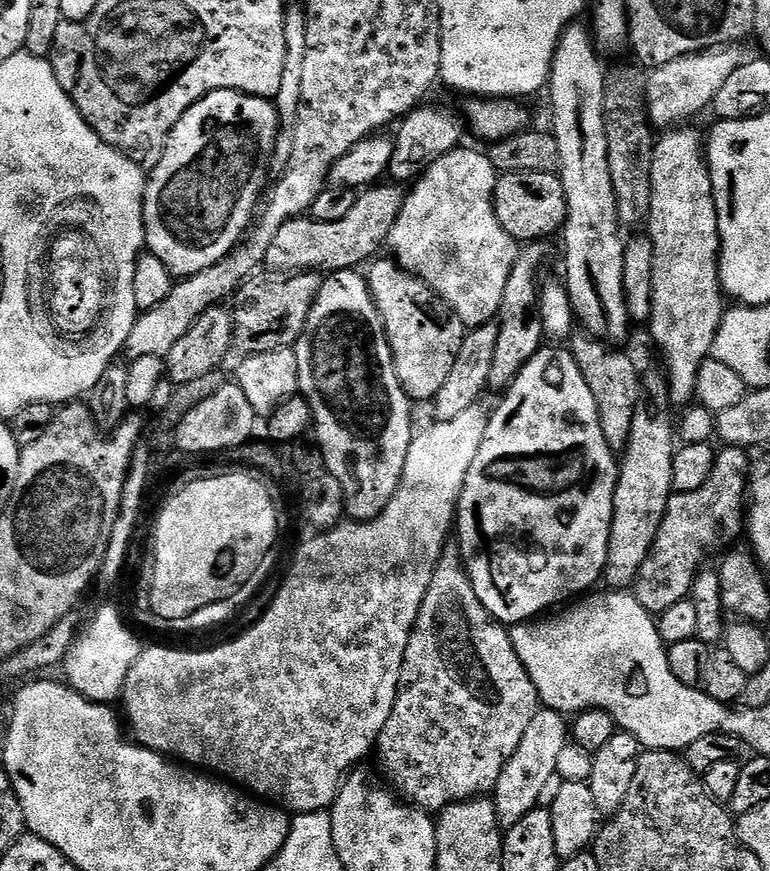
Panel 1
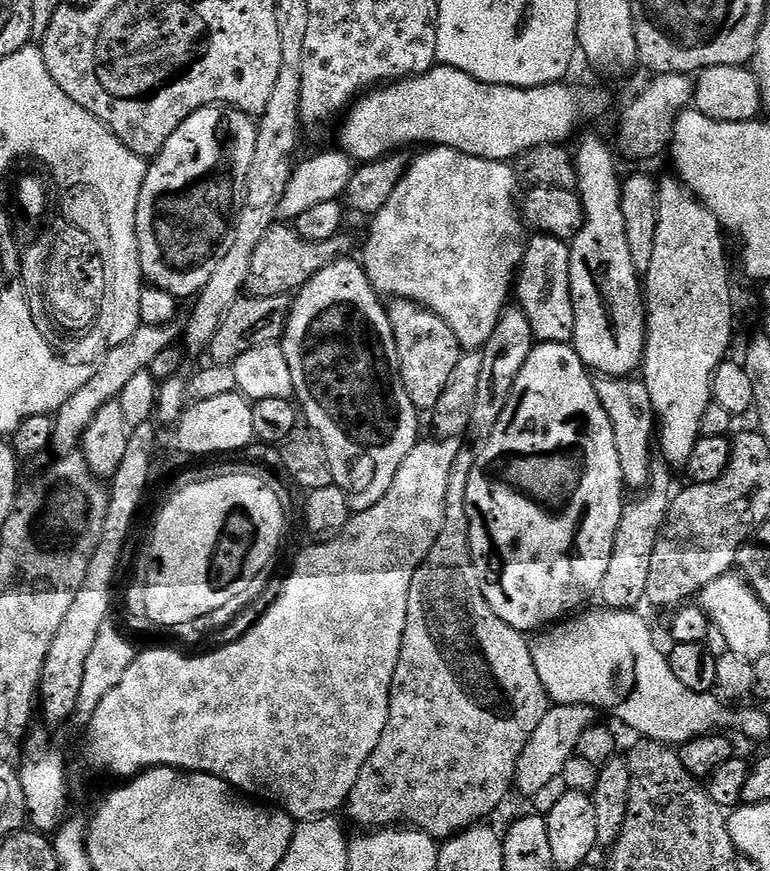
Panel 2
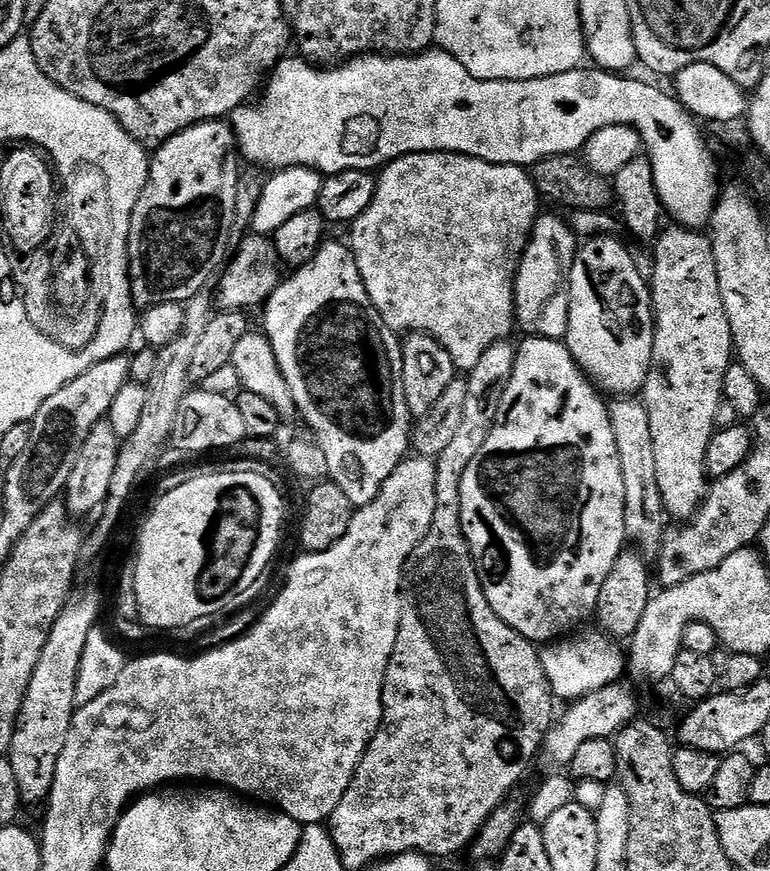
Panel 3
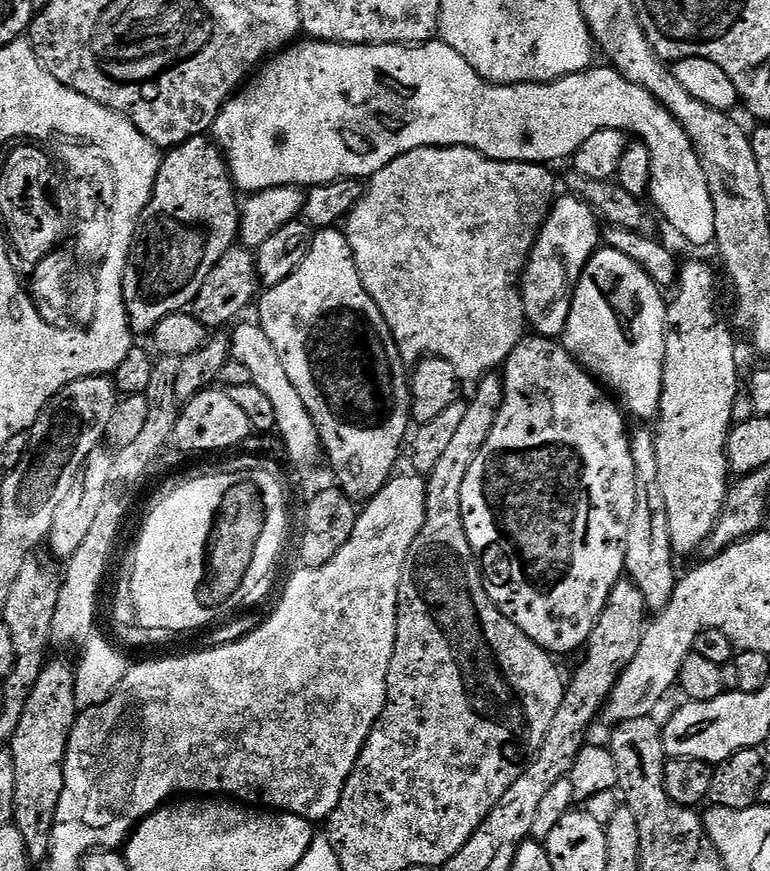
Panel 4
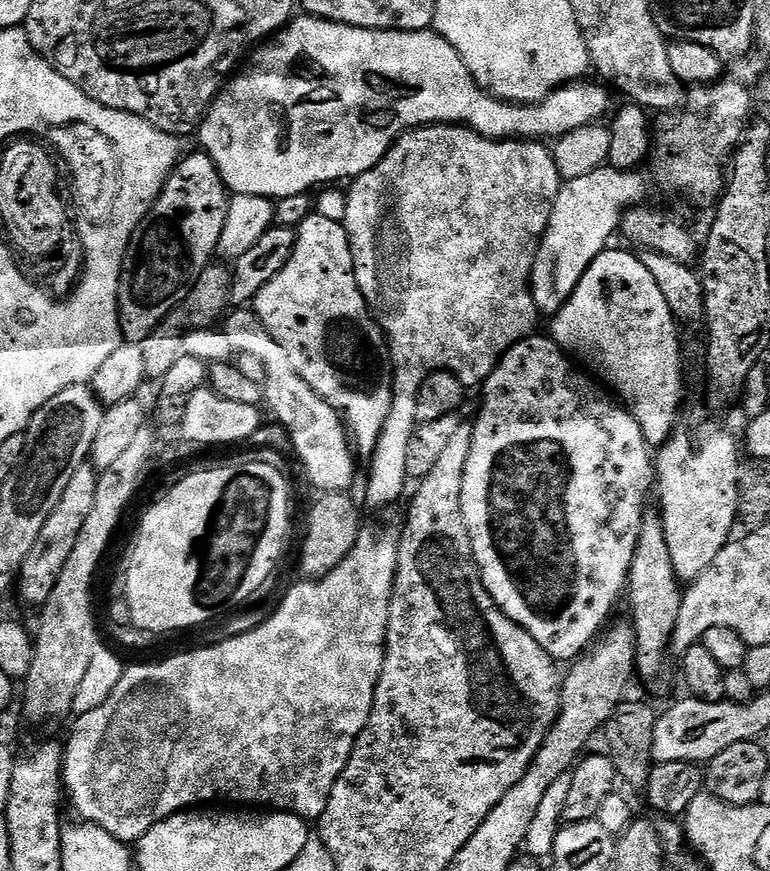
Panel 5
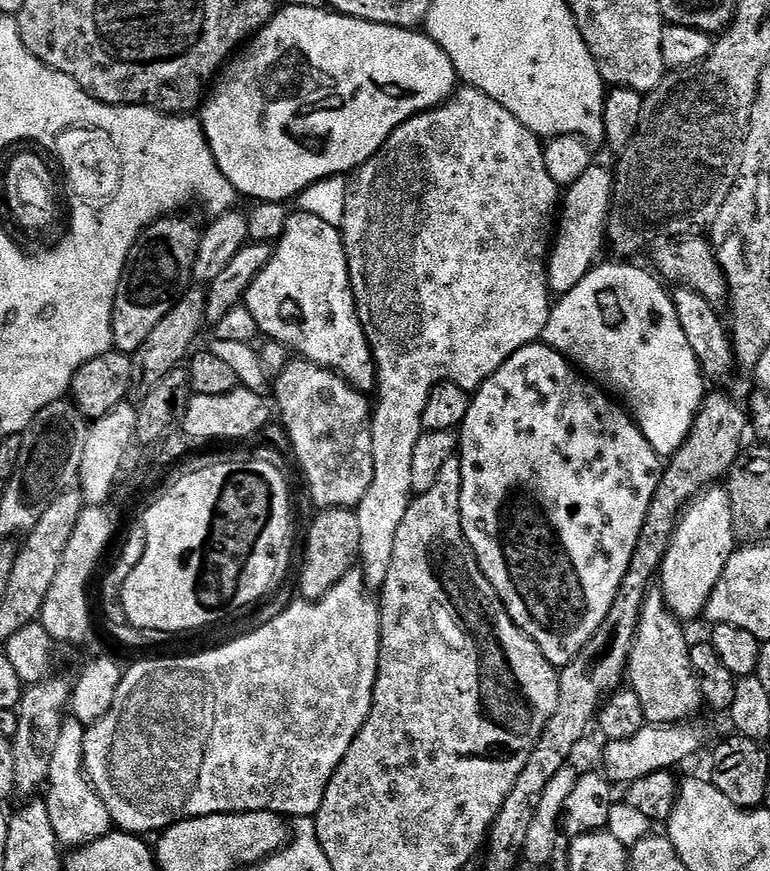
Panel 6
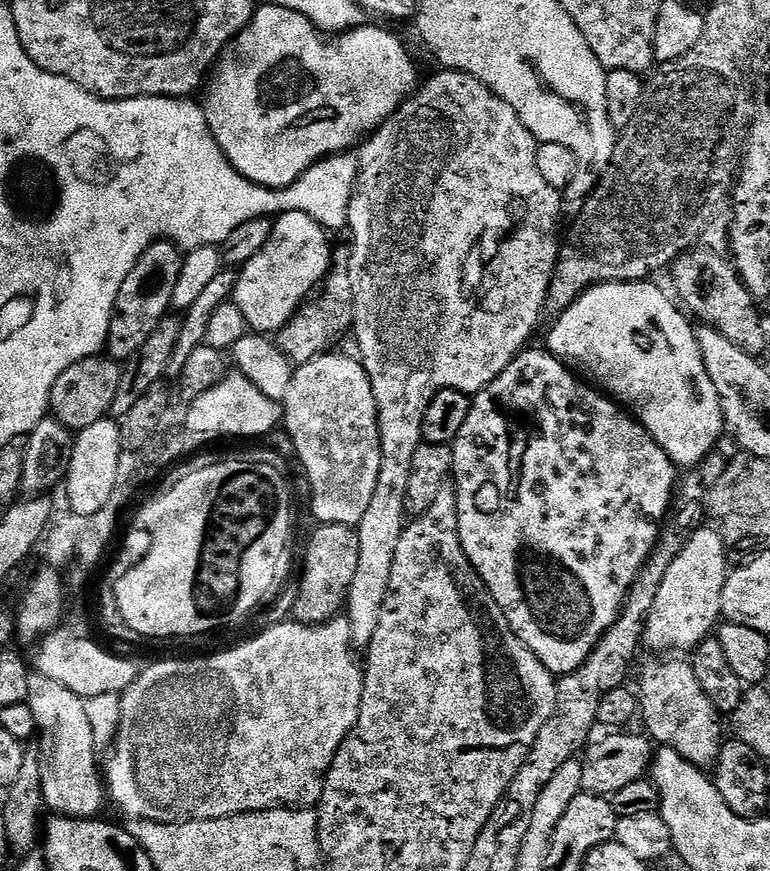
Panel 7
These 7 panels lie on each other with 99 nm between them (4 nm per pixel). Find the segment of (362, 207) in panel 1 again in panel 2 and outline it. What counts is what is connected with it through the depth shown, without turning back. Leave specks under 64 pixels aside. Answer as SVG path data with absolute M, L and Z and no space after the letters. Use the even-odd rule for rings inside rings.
M277 222L270 230L266 230L266 238L258 242L258 250L254 250L254 258L250 258L250 274L248 275L247 291L254 296L288 296L304 287L318 270L332 264L345 255L348 248L347 235L341 234L324 242L310 242L297 234L295 227L288 222Z

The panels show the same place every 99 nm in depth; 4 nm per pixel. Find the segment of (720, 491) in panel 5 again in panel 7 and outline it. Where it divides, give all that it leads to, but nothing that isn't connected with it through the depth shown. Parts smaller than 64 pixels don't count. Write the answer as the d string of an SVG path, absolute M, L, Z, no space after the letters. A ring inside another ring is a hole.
M715 527L700 528L691 533L684 542L684 548L670 562L670 570L666 570L666 578L662 578L662 586L658 586L658 598L654 598L654 610L644 621L644 643L647 648L685 648L691 650L703 640L713 635L714 629L722 620L722 590L726 586L726 578L730 571L728 552L723 538Z

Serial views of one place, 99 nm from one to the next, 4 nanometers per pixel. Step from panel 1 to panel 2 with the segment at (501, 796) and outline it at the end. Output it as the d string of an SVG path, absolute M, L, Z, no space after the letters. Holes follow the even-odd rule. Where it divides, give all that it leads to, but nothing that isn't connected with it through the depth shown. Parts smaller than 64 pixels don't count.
M556 704L549 707L546 718L538 724L538 730L530 736L522 758L518 760L515 791L521 792L525 798L531 798L543 790L555 776L563 776L566 762L576 755L578 738L593 724L597 723L597 709L586 704Z

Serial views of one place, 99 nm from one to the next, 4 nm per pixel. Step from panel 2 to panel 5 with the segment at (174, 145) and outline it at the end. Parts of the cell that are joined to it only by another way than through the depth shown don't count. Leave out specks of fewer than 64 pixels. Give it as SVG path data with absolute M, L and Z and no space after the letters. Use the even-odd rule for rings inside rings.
M195 151L189 156L187 153L168 176L162 194L156 199L146 218L142 218L128 243L120 275L118 310L120 335L129 344L143 345L145 338L159 329L160 323L180 305L182 298L190 294L190 290L198 282L198 274L202 274L202 270L206 270L216 256L218 238L222 238L222 226L226 226L230 193L207 152Z

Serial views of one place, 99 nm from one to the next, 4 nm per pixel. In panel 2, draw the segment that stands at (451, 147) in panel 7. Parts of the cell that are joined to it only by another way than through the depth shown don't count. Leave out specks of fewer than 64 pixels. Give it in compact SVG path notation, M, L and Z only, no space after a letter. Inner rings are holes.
M432 146L421 152L424 153L417 160L413 159L409 163L402 182L398 182L394 194L390 194L386 206L382 206L382 210L378 210L371 217L372 225L368 228L368 241L364 244L364 256L362 255L364 273L376 287L377 293L388 298L412 300L415 304L420 304L434 314L438 314L438 318L442 318L450 326L450 330L454 330L461 349L480 350L487 344L490 334L494 334L494 326L498 326L505 308L509 307L510 297L514 292L514 281L517 279L520 263L524 260L526 224L522 219L521 205L518 203L518 192L516 196L516 184L518 185L516 170L511 163L503 160L478 158L470 154L462 154L453 148Z

